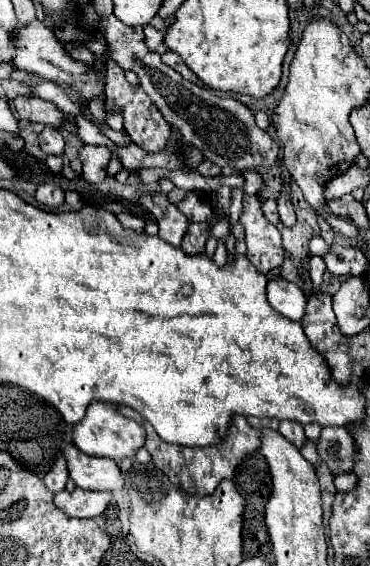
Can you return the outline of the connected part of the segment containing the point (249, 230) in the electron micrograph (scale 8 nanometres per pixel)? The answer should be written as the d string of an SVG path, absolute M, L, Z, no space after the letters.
M244 195L243 213L239 223L245 230L247 259L257 267L257 271L267 273L281 265L281 255L285 259L285 249L281 245L281 233L267 219L263 219L261 200L258 195Z

